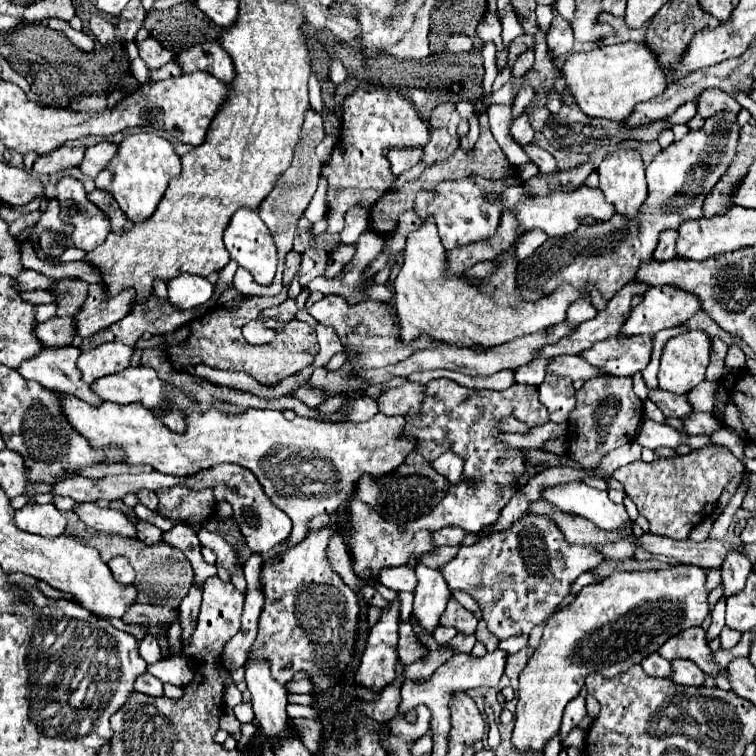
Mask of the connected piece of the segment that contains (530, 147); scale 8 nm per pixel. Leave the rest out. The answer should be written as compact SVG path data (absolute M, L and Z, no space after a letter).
M526 143L526 145L520 145L520 147L522 147L524 153L530 157L530 161L536 163L536 165L540 167L540 173L550 173L550 171L556 171L556 169L558 169L554 157L552 157L548 151L540 149L538 145L534 145L534 143Z

